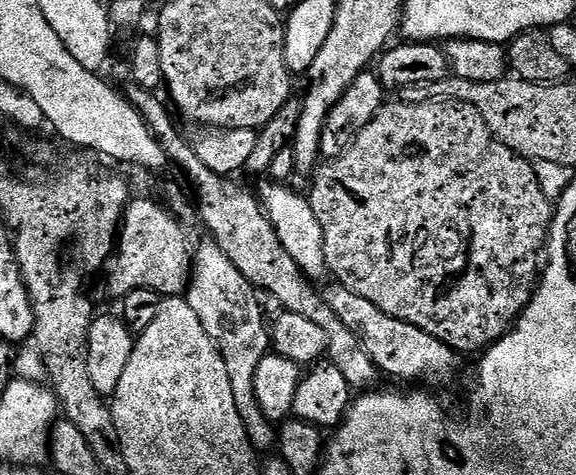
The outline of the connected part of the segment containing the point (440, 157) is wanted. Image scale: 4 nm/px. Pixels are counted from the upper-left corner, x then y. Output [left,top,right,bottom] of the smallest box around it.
[307,100,555,354]

